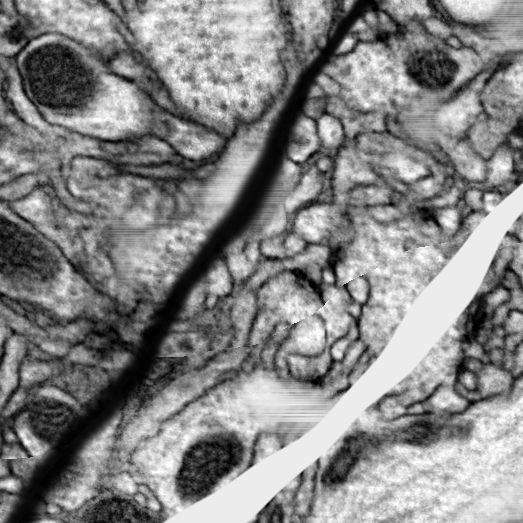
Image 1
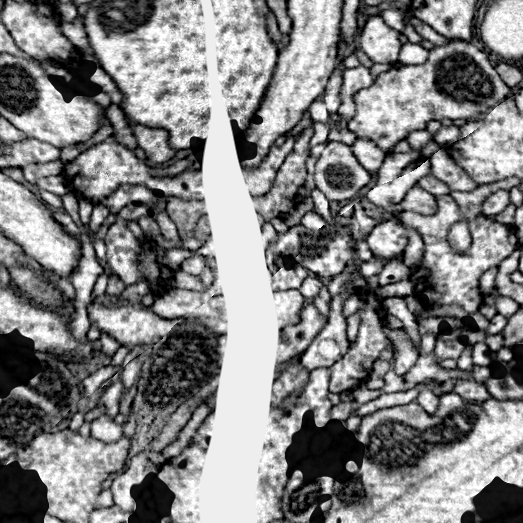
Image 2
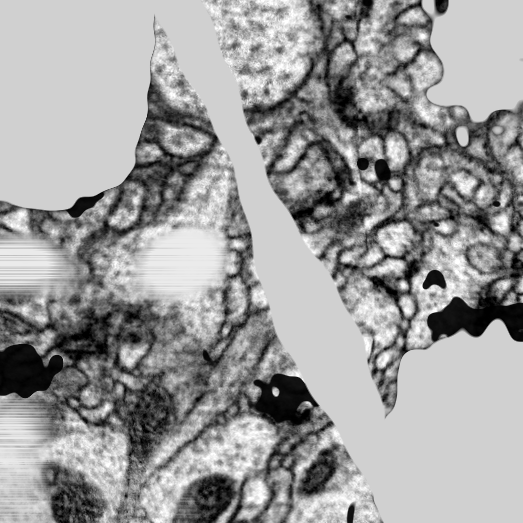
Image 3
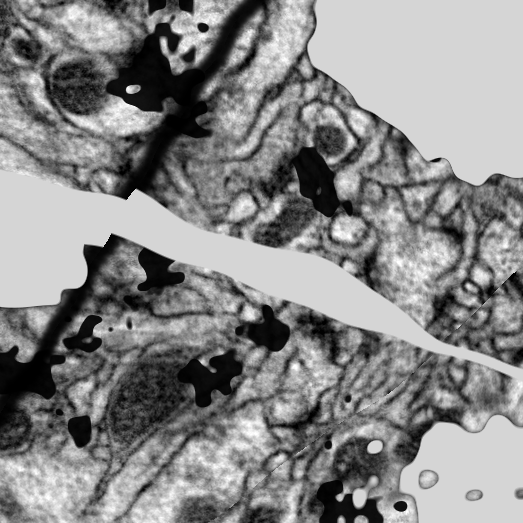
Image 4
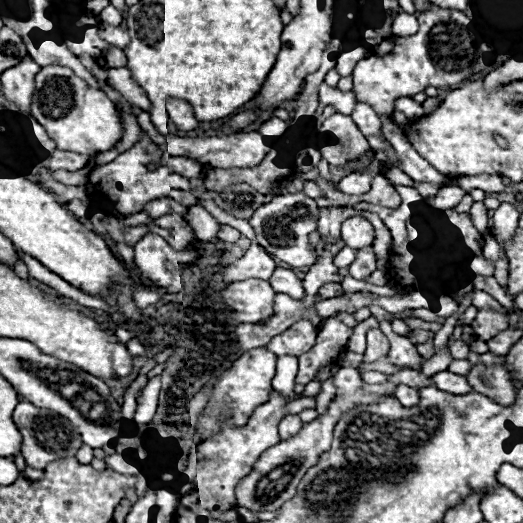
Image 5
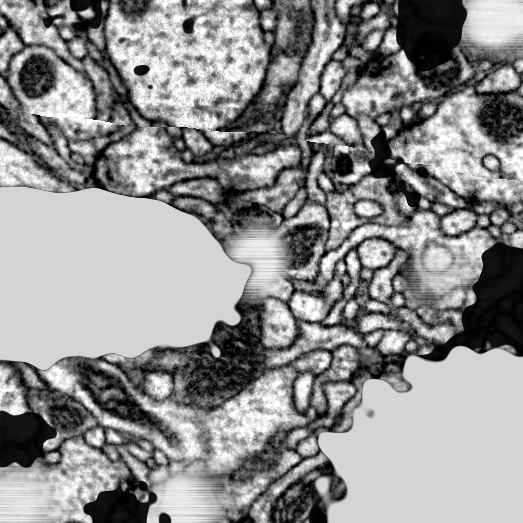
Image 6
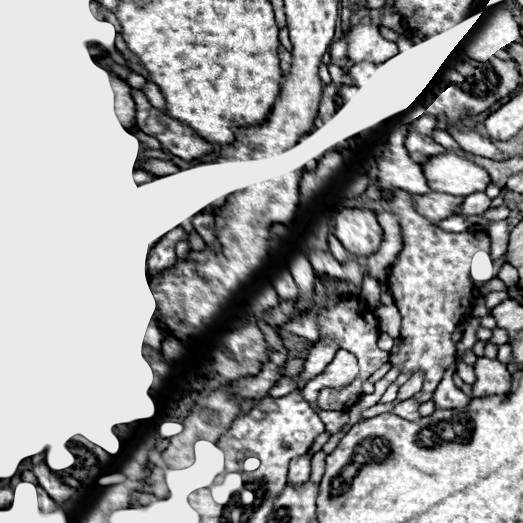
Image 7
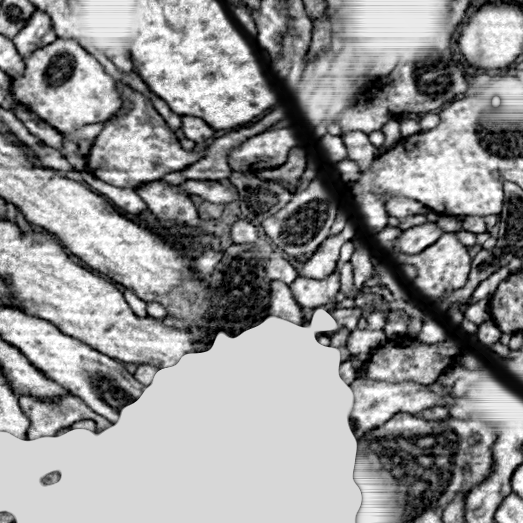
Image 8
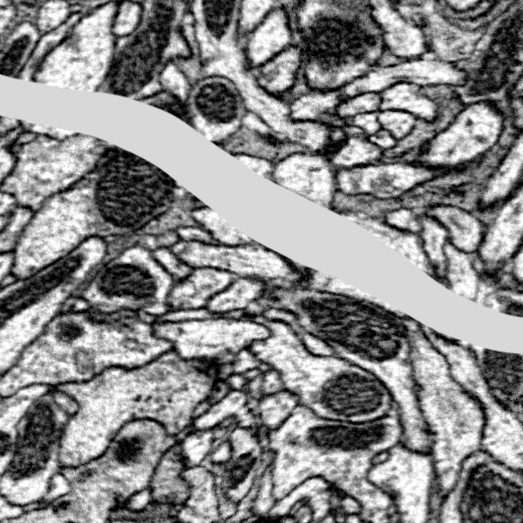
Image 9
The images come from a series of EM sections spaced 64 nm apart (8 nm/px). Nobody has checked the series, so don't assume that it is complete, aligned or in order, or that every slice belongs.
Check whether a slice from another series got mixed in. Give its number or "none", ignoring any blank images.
9

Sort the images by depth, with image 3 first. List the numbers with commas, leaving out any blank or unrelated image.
3, 1, 7, 4, 2, 5, 6, 8

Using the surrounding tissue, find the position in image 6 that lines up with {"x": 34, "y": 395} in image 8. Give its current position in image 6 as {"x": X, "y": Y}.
{"x": 42, "y": 403}

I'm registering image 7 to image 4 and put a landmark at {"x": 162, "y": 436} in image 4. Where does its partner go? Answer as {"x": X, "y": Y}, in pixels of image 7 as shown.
{"x": 205, "y": 414}

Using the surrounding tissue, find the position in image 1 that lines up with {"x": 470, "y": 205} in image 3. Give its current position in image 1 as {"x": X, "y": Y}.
{"x": 415, "y": 194}

